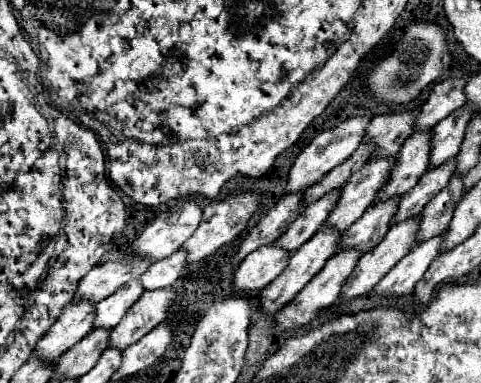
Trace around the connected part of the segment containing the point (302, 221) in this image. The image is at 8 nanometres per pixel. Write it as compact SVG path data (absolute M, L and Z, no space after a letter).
M331 190L329 194L323 196L323 200L307 206L295 218L295 222L287 228L287 232L275 242L275 246L283 248L287 252L299 250L301 244L305 244L313 234L317 234L323 228L323 222L327 218L327 214L331 212L331 206L335 206L335 200L339 198L339 194L341 194L341 190Z

